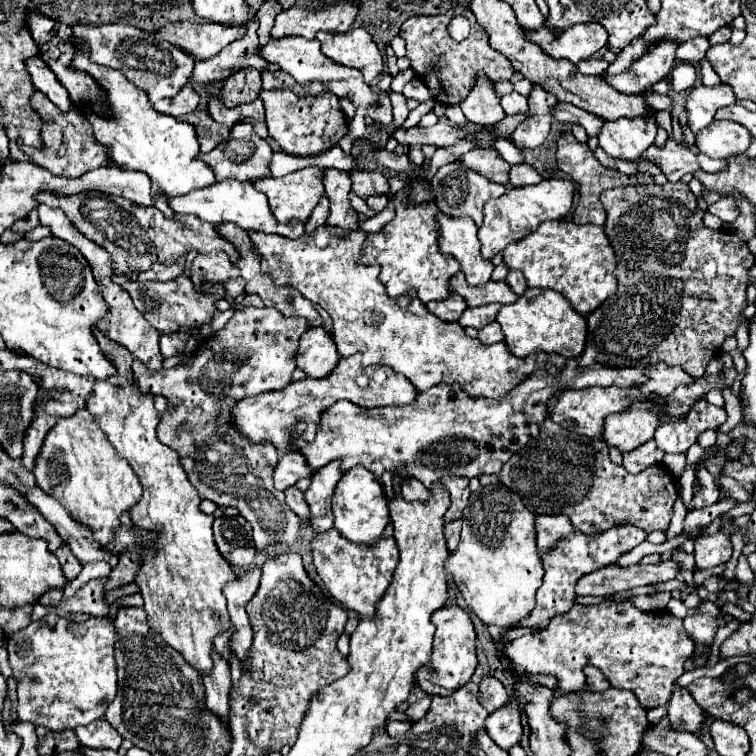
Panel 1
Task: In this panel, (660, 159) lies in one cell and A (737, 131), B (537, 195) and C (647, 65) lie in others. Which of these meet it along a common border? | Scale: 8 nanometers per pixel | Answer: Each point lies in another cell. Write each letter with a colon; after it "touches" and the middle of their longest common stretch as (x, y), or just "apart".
A: touches (708, 155)
B: apart
C: apart

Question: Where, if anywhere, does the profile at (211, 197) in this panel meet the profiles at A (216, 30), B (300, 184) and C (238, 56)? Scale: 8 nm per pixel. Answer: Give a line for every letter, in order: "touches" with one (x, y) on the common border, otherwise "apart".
A: apart
B: touches (271, 207)
C: apart

